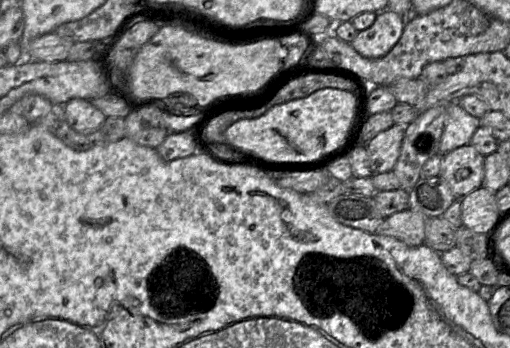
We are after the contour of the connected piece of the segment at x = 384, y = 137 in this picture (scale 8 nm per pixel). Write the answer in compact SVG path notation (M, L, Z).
M394 124L389 129L380 132L366 144L373 174L393 170L400 155L405 127Z

